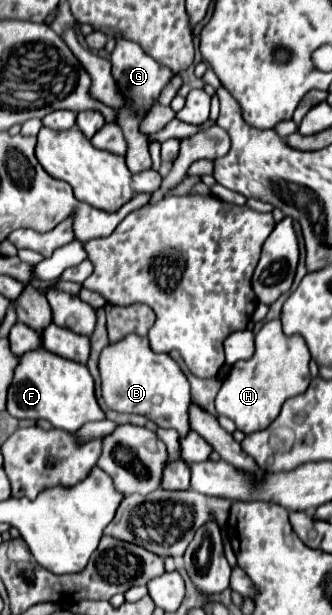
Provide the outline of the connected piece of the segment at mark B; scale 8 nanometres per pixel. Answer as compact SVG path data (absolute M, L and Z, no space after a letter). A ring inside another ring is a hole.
M128 334L124 340L108 344L98 360L102 398L108 408L124 414L138 414L152 420L158 428L174 428L180 436L190 432L188 406L190 384L180 366L168 354L152 352L148 338Z

